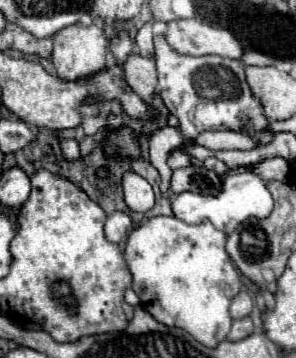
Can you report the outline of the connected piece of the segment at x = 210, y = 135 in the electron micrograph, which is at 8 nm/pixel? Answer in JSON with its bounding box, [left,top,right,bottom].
[191,131,255,151]

